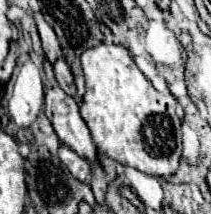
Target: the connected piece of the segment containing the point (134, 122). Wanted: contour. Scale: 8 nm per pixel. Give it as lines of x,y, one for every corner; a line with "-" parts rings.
99,43
97,47
87,49
81,55
81,67
85,73
85,97
81,103
81,117
85,119
99,153
107,153
117,163
129,165
147,175
157,175
167,179
173,173
177,173
183,151
181,145
183,113
177,99
173,99
171,93
159,93
151,85
151,81
139,71
139,67
133,63
129,51
123,45

